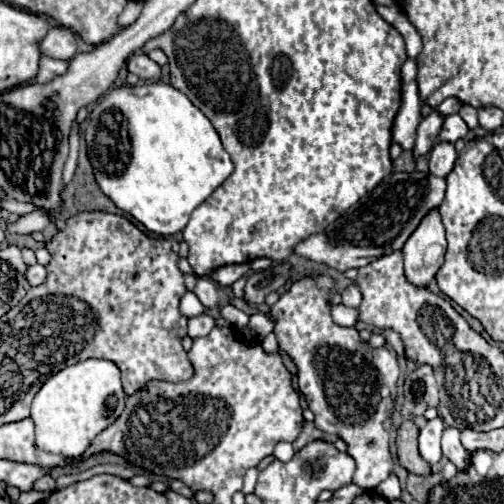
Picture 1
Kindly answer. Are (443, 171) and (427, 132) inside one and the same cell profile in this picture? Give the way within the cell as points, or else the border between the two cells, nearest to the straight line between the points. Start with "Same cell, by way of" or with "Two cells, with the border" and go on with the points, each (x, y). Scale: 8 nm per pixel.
Two cells, with the border (428, 156), (428, 154), (431, 153), (431, 149), (437, 144), (437, 141), (439, 141)

